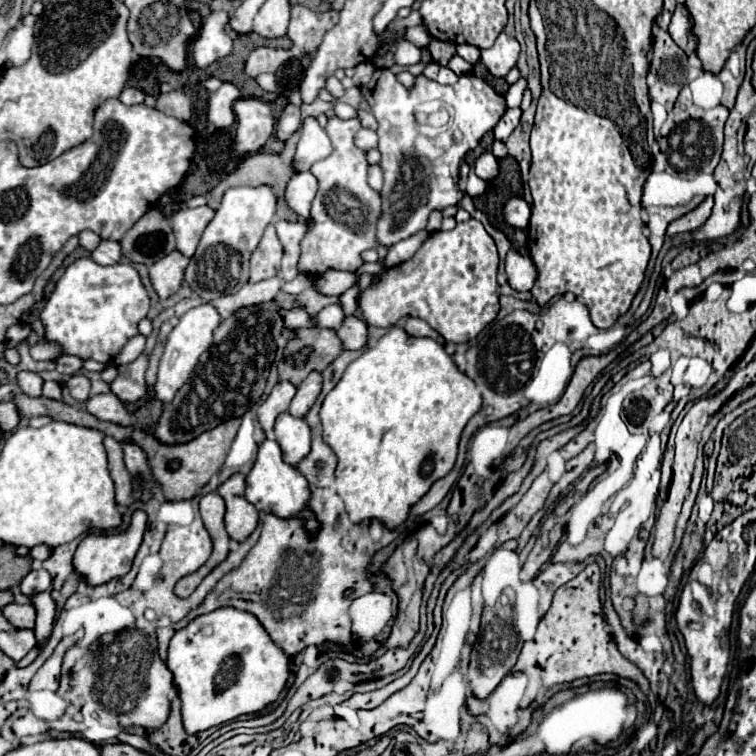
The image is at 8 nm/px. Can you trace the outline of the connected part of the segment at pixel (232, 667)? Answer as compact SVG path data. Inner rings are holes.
M221 607L199 615L179 629L169 643L167 667L175 675L183 703L183 725L191 735L219 727L239 715L263 711L279 697L289 677L289 657L285 651L271 641L255 615L235 607Z

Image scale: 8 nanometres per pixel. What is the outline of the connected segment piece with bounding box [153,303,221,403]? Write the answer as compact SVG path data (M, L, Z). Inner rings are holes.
M209 303L205 305L199 305L195 309L189 309L181 319L179 323L173 327L173 331L169 333L169 339L165 343L165 351L163 351L163 357L161 357L161 365L159 365L159 373L157 373L157 383L155 383L155 395L159 401L163 403L169 403L177 389L187 381L187 377L191 375L191 369L195 367L195 361L199 359L199 355L211 345L213 341L213 331L215 327L219 325L221 317L217 313L217 309Z

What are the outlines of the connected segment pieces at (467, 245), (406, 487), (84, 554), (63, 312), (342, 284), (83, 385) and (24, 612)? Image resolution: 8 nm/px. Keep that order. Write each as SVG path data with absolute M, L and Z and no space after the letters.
M469 219L451 231L431 233L409 261L389 269L379 283L361 293L359 309L367 325L391 327L401 317L411 315L427 321L445 341L467 343L500 309L497 265L493 239L477 219Z
M391 327L387 335L365 349L327 393L319 411L323 439L339 459L335 471L337 493L345 501L351 521L379 519L389 529L399 527L407 519L407 509L419 501L437 479L451 471L461 431L479 407L481 393L475 383L457 369L443 345L435 339L411 337L405 329Z
M137 509L131 515L131 523L129 523L127 531L117 533L117 535L87 535L79 543L75 559L73 559L77 573L81 573L91 585L103 585L115 577L123 577L125 573L129 573L133 557L135 557L135 553L143 541L145 527L147 527L147 513Z
M77 259L75 263L71 263L67 267L67 271L63 273L63 277L57 281L53 295L49 297L45 309L41 311L41 321L45 327L45 341L57 343L61 347L63 355L75 355L79 359L95 359L99 363L109 363L113 361L121 347L135 335L139 335L137 331L137 323L147 315L149 311L149 295L139 279L139 273L131 267L131 265L123 265L123 263L115 263L109 267L97 265L91 259Z
M329 269L327 273L315 277L315 289L317 293L321 295L343 295L359 277L355 273L349 273L349 271L335 271L335 269Z
M75 375L75 377L71 377L71 379L67 381L67 387L69 387L69 393L71 393L73 399L77 399L77 401L87 401L89 389L91 389L91 383L89 383L87 377Z
M11 603L5 605L1 609L1 613L7 617L7 621L11 621L13 627L17 629L33 629L35 627L35 609L33 605L19 605L19 603Z

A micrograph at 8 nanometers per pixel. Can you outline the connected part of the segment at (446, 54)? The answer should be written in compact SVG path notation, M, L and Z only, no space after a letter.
M433 39L433 41L429 43L429 51L431 51L431 55L433 55L433 61L435 61L435 63L447 65L447 61L455 55L455 45L453 45L453 43L439 41L439 39Z

